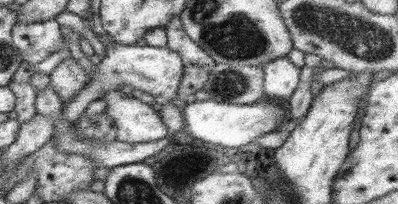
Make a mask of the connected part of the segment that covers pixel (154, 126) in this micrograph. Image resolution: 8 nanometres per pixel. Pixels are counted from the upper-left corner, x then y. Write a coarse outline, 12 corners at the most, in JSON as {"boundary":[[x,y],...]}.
{"boundary":[[132,95],[99,99],[120,142],[169,134],[159,112]]}

